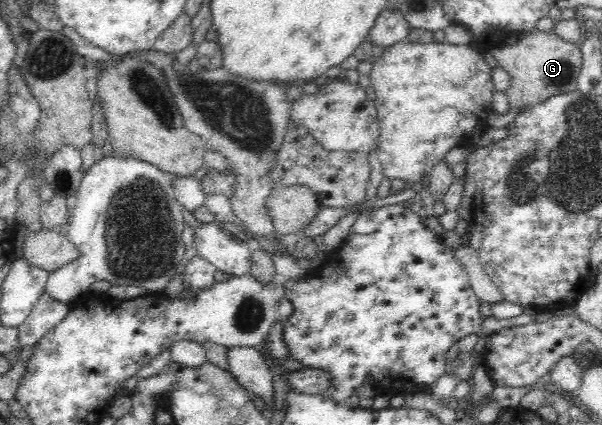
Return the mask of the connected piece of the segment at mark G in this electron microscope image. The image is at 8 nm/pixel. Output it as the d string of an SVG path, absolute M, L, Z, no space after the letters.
M534 29L532 34L519 36L515 45L501 44L488 51L495 56L497 65L509 74L510 84L504 89L509 112L521 114L554 95L577 90L577 78L583 63L579 44L566 43L551 31Z

